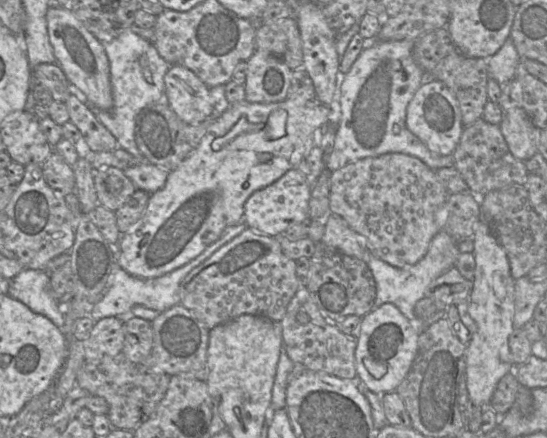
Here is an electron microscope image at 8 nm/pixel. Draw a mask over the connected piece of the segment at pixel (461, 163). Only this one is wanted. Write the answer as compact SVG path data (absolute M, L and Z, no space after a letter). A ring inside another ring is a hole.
M483 118L465 126L454 153L454 168L461 174L469 191L477 197L502 189L509 185L524 185L529 175L524 161L515 158L502 135L499 125L486 122Z

